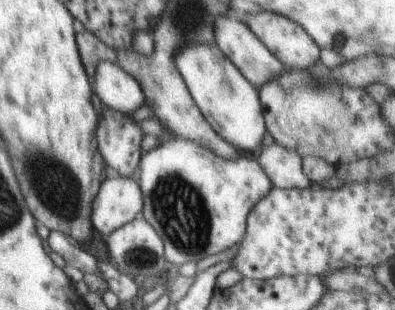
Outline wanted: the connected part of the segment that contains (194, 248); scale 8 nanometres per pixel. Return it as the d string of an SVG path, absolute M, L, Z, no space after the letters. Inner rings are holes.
M182 138L163 139L154 150L143 153L136 178L144 196L142 214L163 240L165 259L177 266L183 261L197 262L220 254L242 242L248 214L274 188L259 160L253 160L251 155L242 153L236 160L224 160L198 143Z

